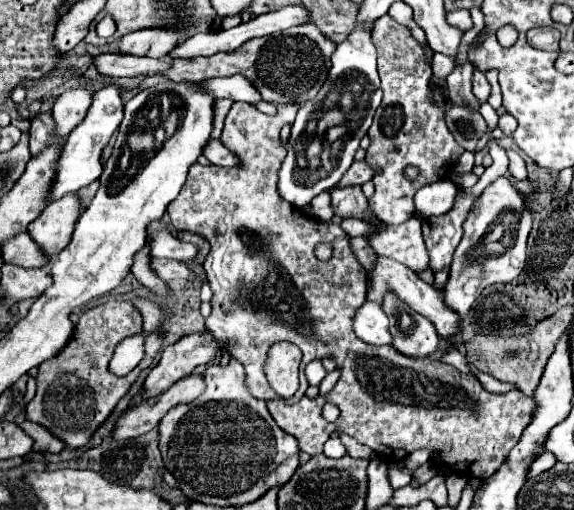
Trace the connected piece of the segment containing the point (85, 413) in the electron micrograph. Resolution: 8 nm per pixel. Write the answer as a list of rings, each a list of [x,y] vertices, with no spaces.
[[[110,299],[86,311],[80,317],[68,345],[58,355],[38,365],[38,375],[36,375],[38,389],[34,399],[26,405],[26,419],[44,425],[48,431],[60,437],[66,443],[66,447],[84,447],[90,441],[94,429],[112,413],[116,403],[126,395],[130,385],[138,379],[140,371],[150,367],[158,349],[162,347],[164,333],[152,331],[150,335],[146,335],[146,345],[144,345],[146,355],[140,361],[140,365],[134,367],[124,377],[110,373],[108,363],[112,359],[116,345],[124,337],[136,335],[140,331],[142,331],[142,317],[128,301]]]

